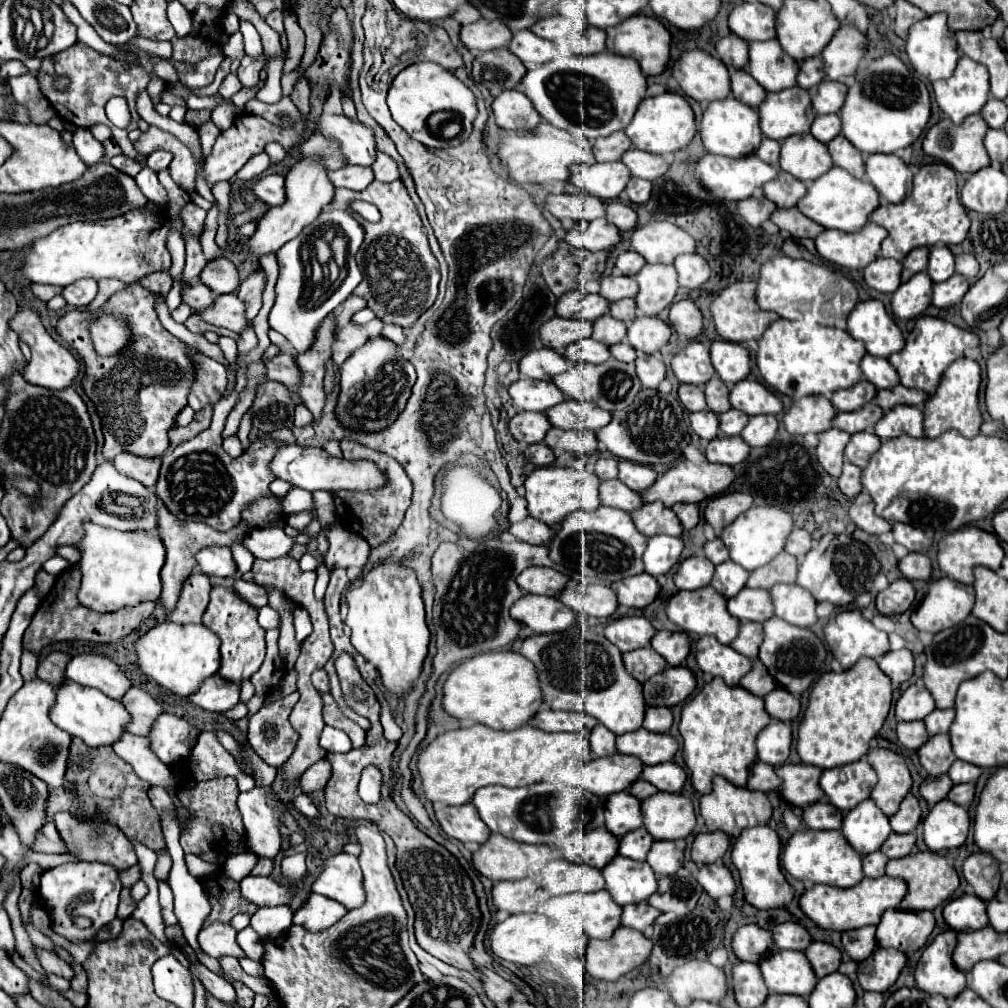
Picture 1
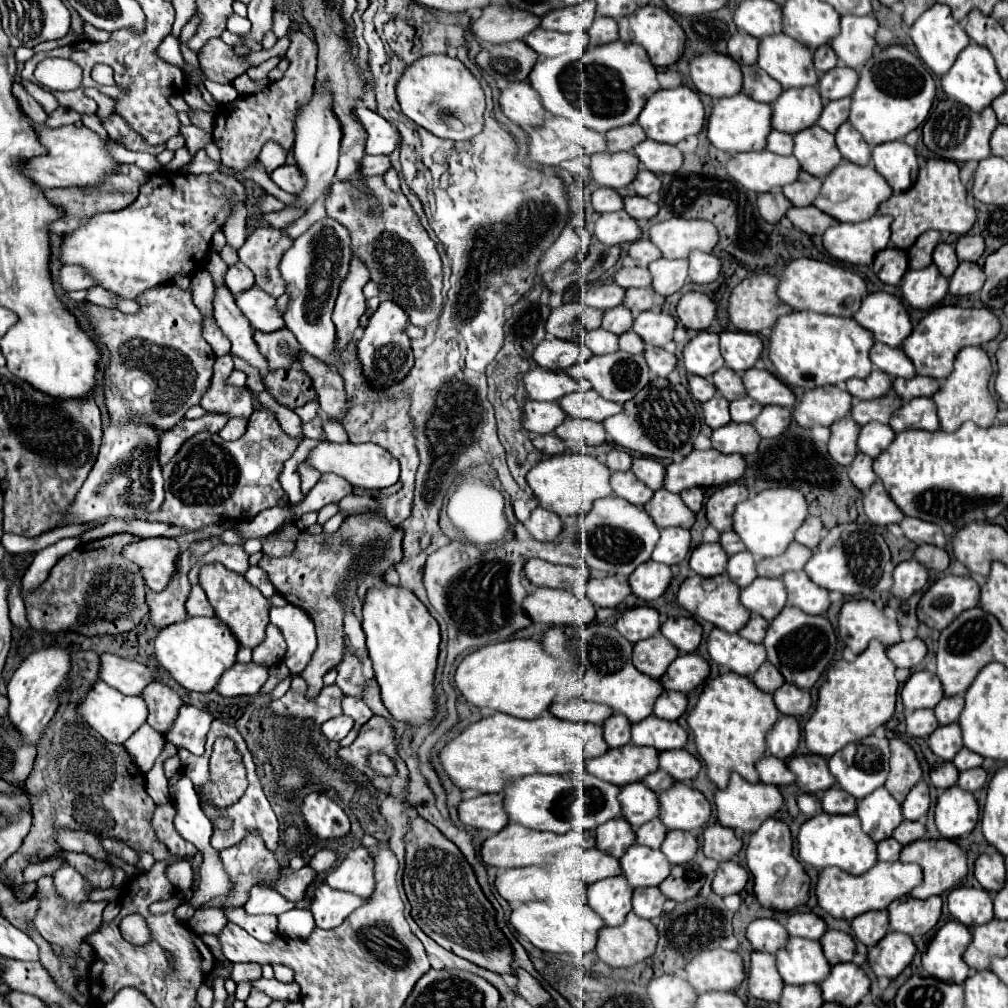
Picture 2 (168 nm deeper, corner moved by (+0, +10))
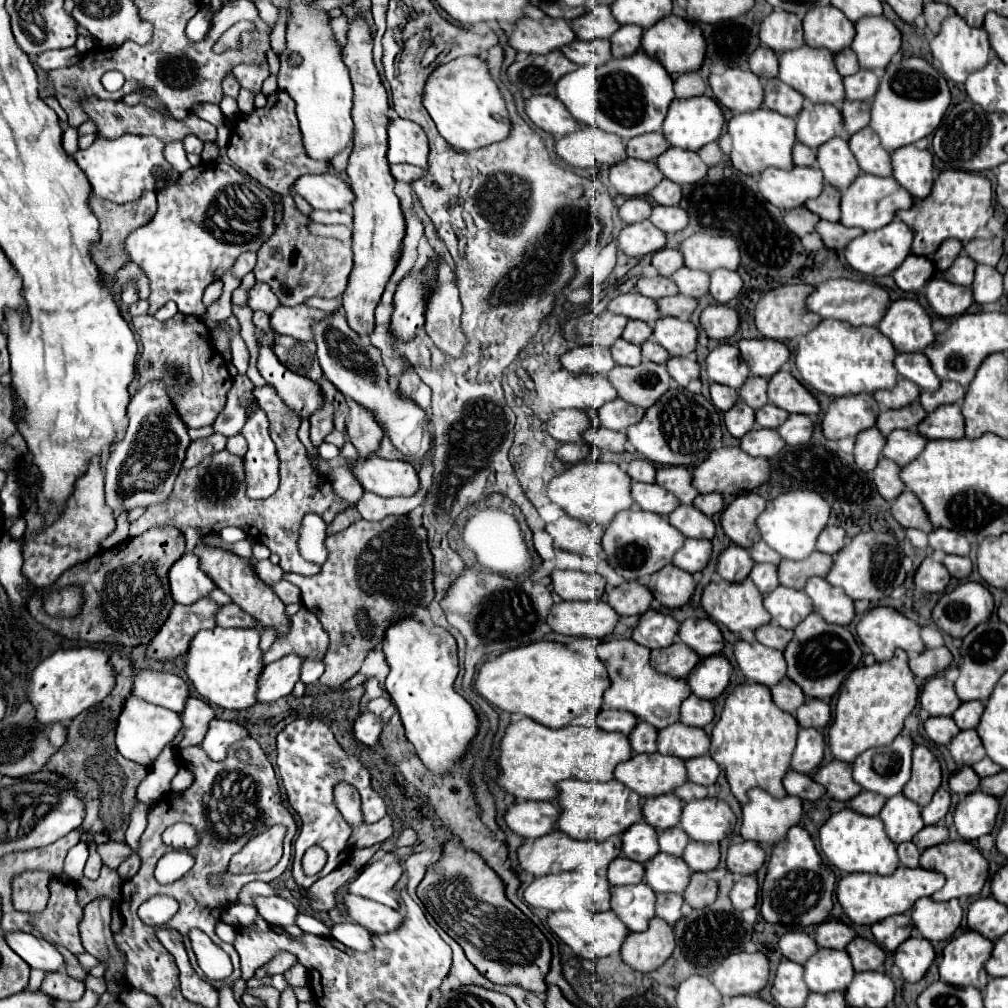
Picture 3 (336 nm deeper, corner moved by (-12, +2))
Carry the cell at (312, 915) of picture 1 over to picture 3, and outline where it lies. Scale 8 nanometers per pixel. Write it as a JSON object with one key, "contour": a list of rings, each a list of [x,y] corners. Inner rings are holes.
{"contour":[[[347,894],[343,904],[345,904],[345,916],[351,922],[369,930],[371,934],[391,932],[397,928],[397,924],[401,924],[401,914],[385,904],[353,894]]]}

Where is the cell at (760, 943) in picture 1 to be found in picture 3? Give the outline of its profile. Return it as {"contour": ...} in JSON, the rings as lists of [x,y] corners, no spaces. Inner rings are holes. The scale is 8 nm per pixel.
{"contour":[[[797,930],[785,932],[785,934],[779,938],[777,948],[781,950],[783,958],[793,960],[793,962],[797,962],[797,964],[803,964],[809,956],[813,956],[813,952],[817,952],[815,940],[813,940],[809,934],[797,932]]]}

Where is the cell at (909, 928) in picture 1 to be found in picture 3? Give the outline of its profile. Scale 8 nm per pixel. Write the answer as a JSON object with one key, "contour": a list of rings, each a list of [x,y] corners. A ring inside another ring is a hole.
{"contour":[[[921,898],[911,908],[911,920],[915,930],[929,942],[943,942],[953,936],[959,928],[963,910],[957,900],[933,902],[931,898]]]}

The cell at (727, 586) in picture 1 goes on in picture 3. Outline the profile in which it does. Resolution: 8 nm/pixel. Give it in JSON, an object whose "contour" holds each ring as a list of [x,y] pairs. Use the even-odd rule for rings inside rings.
{"contour":[[[755,564],[755,566],[751,568],[749,578],[753,580],[753,584],[757,586],[757,590],[759,590],[761,594],[771,592],[773,588],[779,586],[777,566],[775,566],[775,564]]]}

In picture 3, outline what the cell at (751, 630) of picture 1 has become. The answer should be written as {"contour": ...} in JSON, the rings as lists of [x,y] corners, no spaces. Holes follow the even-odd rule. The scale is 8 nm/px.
{"contour":[[[765,624],[765,626],[755,630],[755,638],[763,646],[769,646],[769,648],[775,648],[775,650],[785,650],[789,640],[793,638],[793,632],[781,628],[777,624]]]}

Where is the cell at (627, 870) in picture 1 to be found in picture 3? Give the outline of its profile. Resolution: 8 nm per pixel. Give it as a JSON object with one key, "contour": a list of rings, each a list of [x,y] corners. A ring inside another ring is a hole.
{"contour":[[[659,852],[649,862],[645,862],[645,882],[659,894],[659,892],[675,892],[681,894],[689,882],[689,868],[687,864],[671,854]]]}

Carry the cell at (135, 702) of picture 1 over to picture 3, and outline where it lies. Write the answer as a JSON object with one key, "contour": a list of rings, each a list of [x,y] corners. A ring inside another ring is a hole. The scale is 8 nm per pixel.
{"contour":[[[191,698],[189,702],[185,702],[185,710],[179,716],[181,716],[181,732],[177,732],[171,744],[171,748],[175,750],[181,750],[185,746],[197,746],[203,740],[209,720],[215,716],[215,712],[205,700]]]}

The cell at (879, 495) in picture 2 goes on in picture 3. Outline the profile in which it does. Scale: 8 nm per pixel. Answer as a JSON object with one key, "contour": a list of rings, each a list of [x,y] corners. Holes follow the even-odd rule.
{"contour":[[[907,488],[895,498],[895,502],[891,504],[891,516],[903,526],[903,528],[917,528],[923,532],[931,532],[933,526],[923,510],[923,506],[919,504],[917,496],[913,492],[909,492]]]}

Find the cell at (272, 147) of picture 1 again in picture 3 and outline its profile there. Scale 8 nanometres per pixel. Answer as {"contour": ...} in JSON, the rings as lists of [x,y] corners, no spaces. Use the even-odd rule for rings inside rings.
{"contour":[[[283,196],[283,220],[275,226],[273,236],[257,252],[257,266],[253,274],[267,282],[283,306],[297,306],[309,296],[337,298],[347,288],[347,278],[353,268],[353,252],[339,240],[313,236],[307,230],[309,218],[297,212],[293,196]]]}

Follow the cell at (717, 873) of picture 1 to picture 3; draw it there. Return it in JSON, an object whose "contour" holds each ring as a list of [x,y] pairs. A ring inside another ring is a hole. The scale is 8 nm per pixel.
{"contour":[[[755,874],[737,876],[735,884],[733,884],[731,892],[729,892],[733,908],[745,910],[745,908],[755,906],[755,902],[757,902],[757,890],[759,890],[759,884],[757,884]]]}

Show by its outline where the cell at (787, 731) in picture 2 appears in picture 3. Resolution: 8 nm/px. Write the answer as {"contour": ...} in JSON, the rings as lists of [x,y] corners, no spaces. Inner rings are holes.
{"contour":[[[801,728],[797,736],[797,746],[791,756],[791,768],[801,774],[811,774],[823,758],[823,748],[825,740],[821,730]]]}

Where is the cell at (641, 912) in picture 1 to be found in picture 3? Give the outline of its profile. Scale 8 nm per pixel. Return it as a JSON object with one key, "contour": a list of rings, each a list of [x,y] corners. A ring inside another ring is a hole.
{"contour":[[[657,894],[655,914],[669,926],[675,926],[675,922],[681,918],[681,904],[683,904],[681,894]]]}

